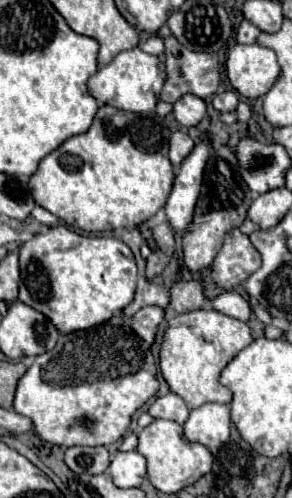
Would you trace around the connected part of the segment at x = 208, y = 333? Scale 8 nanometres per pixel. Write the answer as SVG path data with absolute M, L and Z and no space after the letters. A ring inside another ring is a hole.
M196 309L176 315L164 333L160 349L160 369L170 389L184 399L188 409L198 409L204 403L230 403L230 391L220 385L220 371L232 361L232 357L252 343L250 327L234 317L218 313L214 309Z

